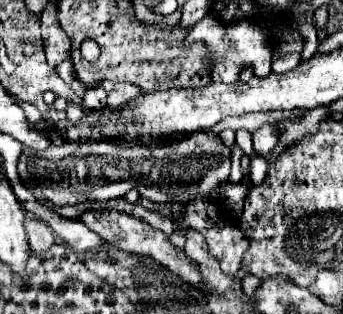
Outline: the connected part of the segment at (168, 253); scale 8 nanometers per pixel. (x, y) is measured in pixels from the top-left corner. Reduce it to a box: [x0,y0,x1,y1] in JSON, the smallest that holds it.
[78,208,202,286]

